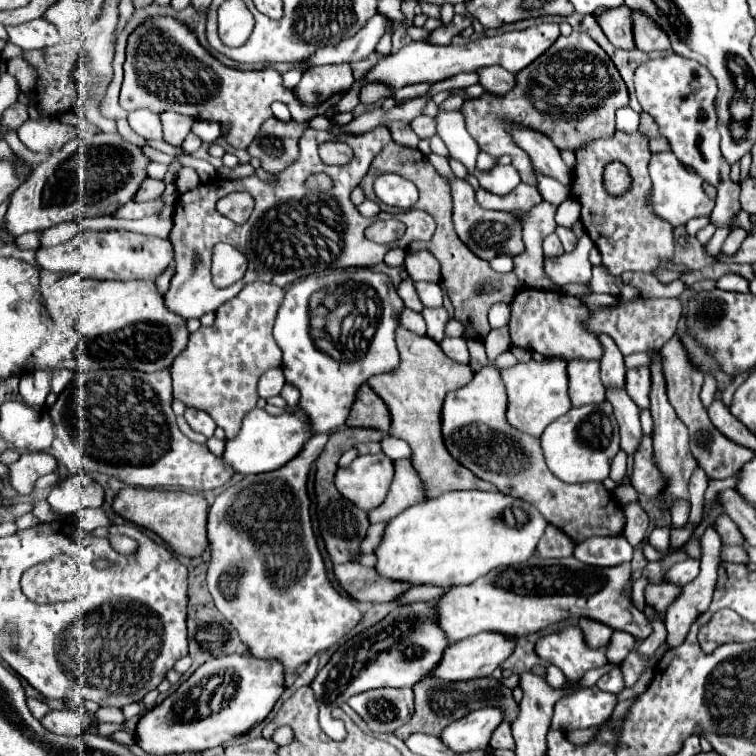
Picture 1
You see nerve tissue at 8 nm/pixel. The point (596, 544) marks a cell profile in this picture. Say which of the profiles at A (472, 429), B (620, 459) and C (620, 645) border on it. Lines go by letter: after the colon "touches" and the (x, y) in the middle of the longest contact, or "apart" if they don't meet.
A: touches (599, 535)
B: apart
C: apart

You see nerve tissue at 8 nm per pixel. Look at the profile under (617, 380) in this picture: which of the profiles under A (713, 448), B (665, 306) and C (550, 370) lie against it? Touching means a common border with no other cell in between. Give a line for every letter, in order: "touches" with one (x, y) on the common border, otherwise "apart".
A: apart
B: touches (613, 341)
C: apart

